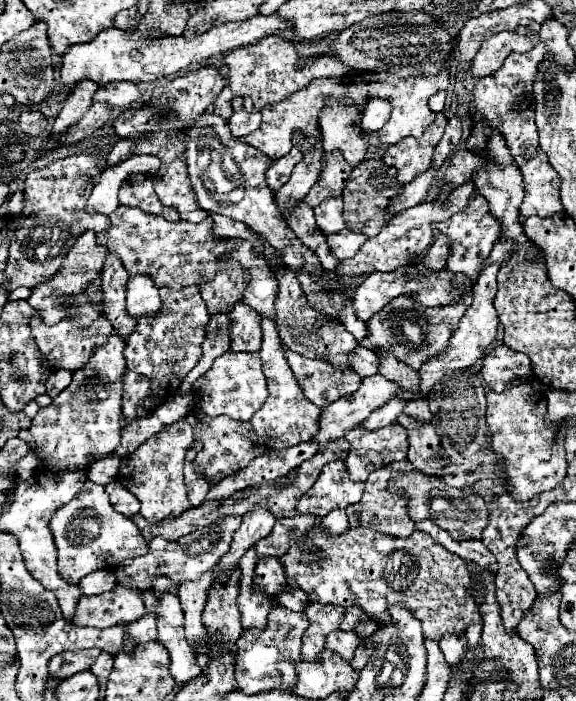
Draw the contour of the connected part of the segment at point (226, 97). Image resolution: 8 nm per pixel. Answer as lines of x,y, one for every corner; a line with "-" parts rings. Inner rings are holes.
229,86
224,87
216,101
208,107
208,112
210,107
215,107
212,111
217,114
221,115
225,119
229,119
232,115
232,105
231,99
233,97
233,93
231,92

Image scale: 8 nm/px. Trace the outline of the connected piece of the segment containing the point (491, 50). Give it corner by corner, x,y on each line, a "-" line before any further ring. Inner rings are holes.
498,33
492,35
490,39
486,39
480,47
480,51
476,53
476,57
472,59
472,65
468,69
468,73
476,79
492,75
492,71
500,69
504,59
516,51
516,53
526,53
534,47
532,37
528,35
520,35
520,33

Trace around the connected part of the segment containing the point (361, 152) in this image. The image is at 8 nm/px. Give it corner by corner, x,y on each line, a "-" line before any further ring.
326,99
320,115
320,129
324,137
324,151
342,151
348,165
358,167
368,153
368,133
360,127
362,113
354,105

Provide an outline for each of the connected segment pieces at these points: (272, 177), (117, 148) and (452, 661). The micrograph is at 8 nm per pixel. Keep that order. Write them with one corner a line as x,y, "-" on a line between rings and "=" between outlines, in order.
292,149
288,155
272,161
272,165
266,171
266,179
268,179
268,187
276,193
284,183
288,183
290,173
294,169
294,165
302,159
302,151
300,149
=
120,139
120,141
112,147
112,151
108,153
108,165
116,165
116,163
128,159
128,157
130,157
130,147
132,147
134,143
138,143
138,141
136,141
136,139
=
444,635
444,639
440,639
440,649
442,649
448,665
456,665
464,659
464,655
468,651
468,641
458,635

